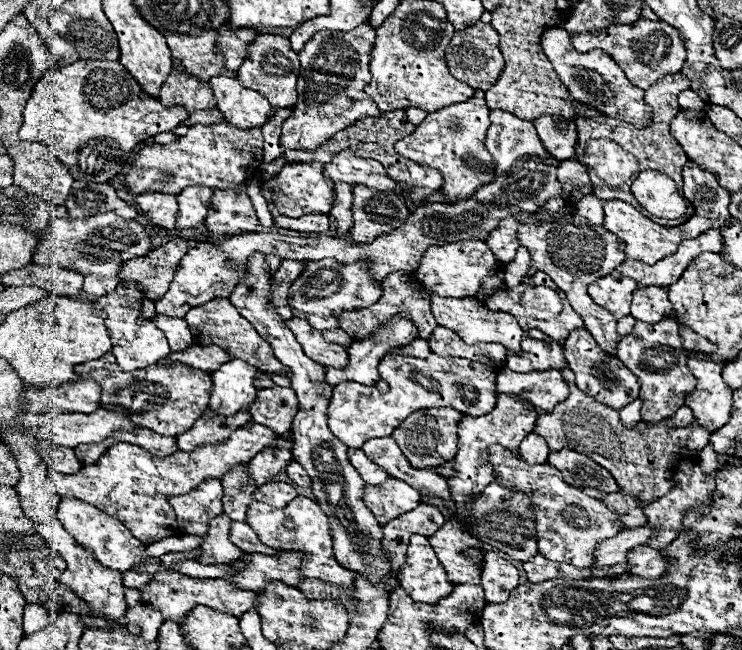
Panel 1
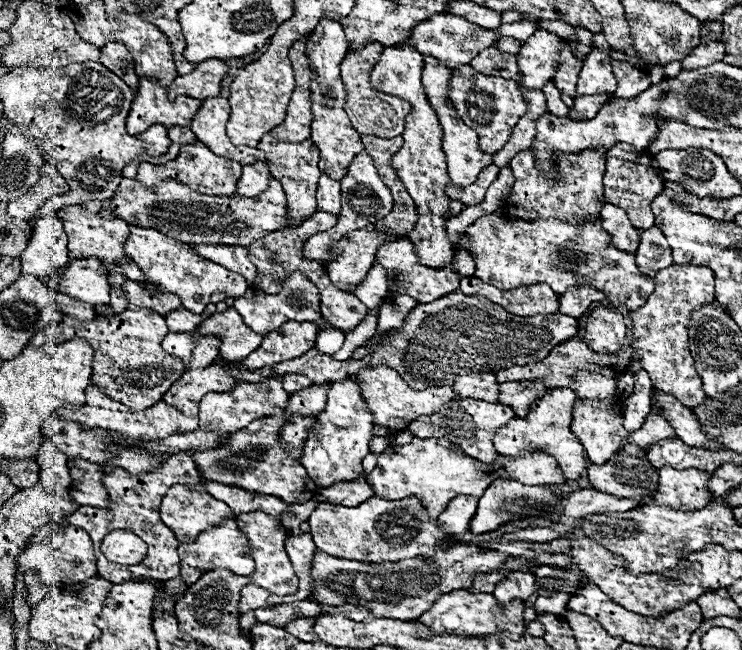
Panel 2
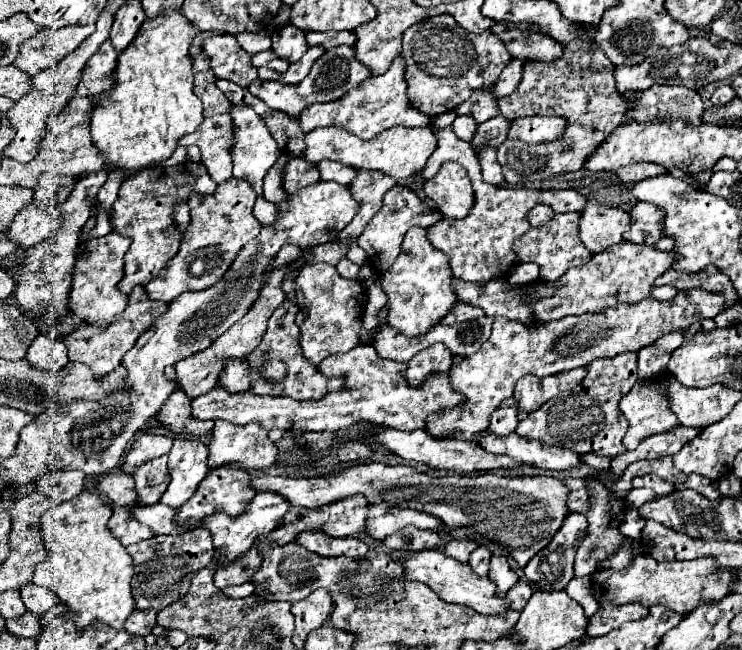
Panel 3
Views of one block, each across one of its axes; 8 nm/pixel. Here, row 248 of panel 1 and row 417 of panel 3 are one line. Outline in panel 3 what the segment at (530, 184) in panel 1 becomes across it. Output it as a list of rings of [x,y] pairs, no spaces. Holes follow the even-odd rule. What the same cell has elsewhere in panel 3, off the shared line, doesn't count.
[[[358,344],[358,348],[352,348],[346,354],[334,354],[330,358],[324,358],[318,364],[318,370],[324,376],[340,376],[344,378],[344,386],[336,392],[330,392],[322,400],[314,402],[296,402],[290,398],[274,398],[274,396],[258,396],[254,392],[240,392],[232,394],[224,390],[222,386],[214,386],[210,392],[192,398],[192,418],[196,420],[228,420],[232,424],[246,424],[246,422],[258,422],[262,428],[282,428],[282,430],[344,430],[358,422],[372,422],[372,424],[384,424],[394,430],[416,430],[426,426],[426,416],[454,408],[462,404],[462,396],[450,388],[448,376],[434,374],[422,388],[410,388],[404,380],[406,364],[394,362],[394,360],[382,360],[376,356],[372,344]]]

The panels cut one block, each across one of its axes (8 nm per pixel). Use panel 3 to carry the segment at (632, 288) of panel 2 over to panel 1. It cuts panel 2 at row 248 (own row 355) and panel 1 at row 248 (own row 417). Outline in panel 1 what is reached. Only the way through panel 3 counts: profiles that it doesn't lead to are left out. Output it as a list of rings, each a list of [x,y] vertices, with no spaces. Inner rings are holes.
[[[468,240],[462,244],[442,244],[438,248],[426,250],[422,264],[416,270],[420,284],[438,296],[474,296],[482,288],[482,280],[494,272],[498,260],[490,248],[480,240]]]

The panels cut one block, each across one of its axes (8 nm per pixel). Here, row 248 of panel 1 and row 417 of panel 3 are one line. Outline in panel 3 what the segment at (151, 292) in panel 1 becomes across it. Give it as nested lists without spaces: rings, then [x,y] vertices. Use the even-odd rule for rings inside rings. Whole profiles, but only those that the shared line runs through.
[[[176,388],[170,398],[166,400],[166,404],[162,404],[162,408],[156,414],[156,420],[162,422],[170,432],[174,434],[192,434],[192,436],[204,436],[210,434],[214,428],[214,422],[200,422],[200,420],[192,420],[186,412],[184,412],[184,398],[188,398],[180,388]]]

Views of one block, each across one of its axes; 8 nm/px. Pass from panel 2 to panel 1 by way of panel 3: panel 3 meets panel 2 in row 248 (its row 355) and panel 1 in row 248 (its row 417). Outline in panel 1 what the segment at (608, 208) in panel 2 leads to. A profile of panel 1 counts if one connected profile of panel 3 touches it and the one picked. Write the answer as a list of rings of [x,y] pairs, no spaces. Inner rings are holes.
[[[514,214],[514,218],[520,220],[520,232],[518,232],[520,244],[526,246],[532,254],[530,270],[526,276],[532,276],[538,270],[546,272],[558,284],[558,288],[566,294],[572,308],[584,318],[584,326],[594,336],[598,346],[608,356],[616,356],[616,348],[622,338],[616,332],[616,320],[614,316],[610,316],[610,312],[606,312],[602,306],[590,300],[586,288],[594,284],[594,280],[600,280],[602,276],[606,276],[606,272],[616,270],[616,266],[622,264],[622,260],[626,260],[624,242],[618,236],[610,234],[604,226],[590,224],[586,218],[578,214],[556,216],[554,222],[550,224],[538,224],[534,220],[534,214]]]

